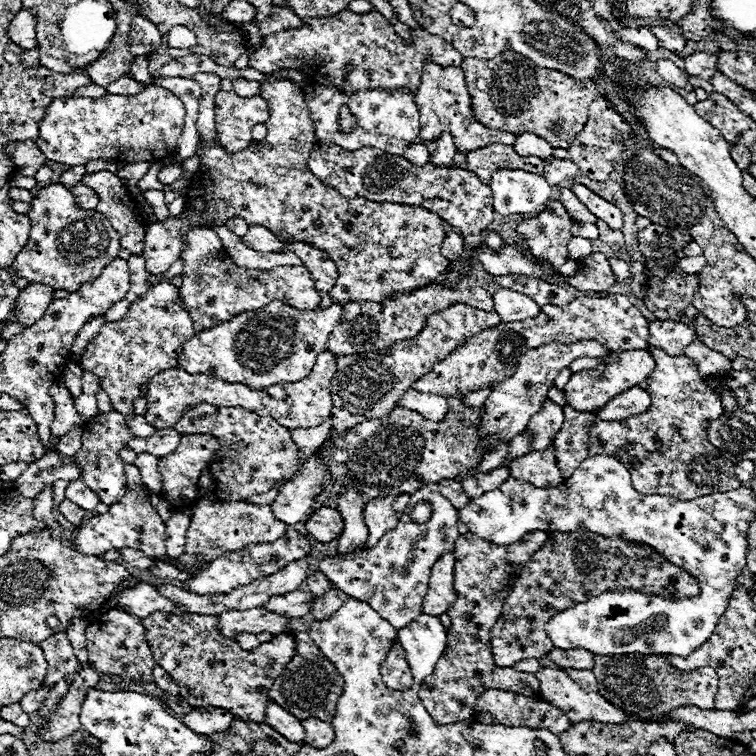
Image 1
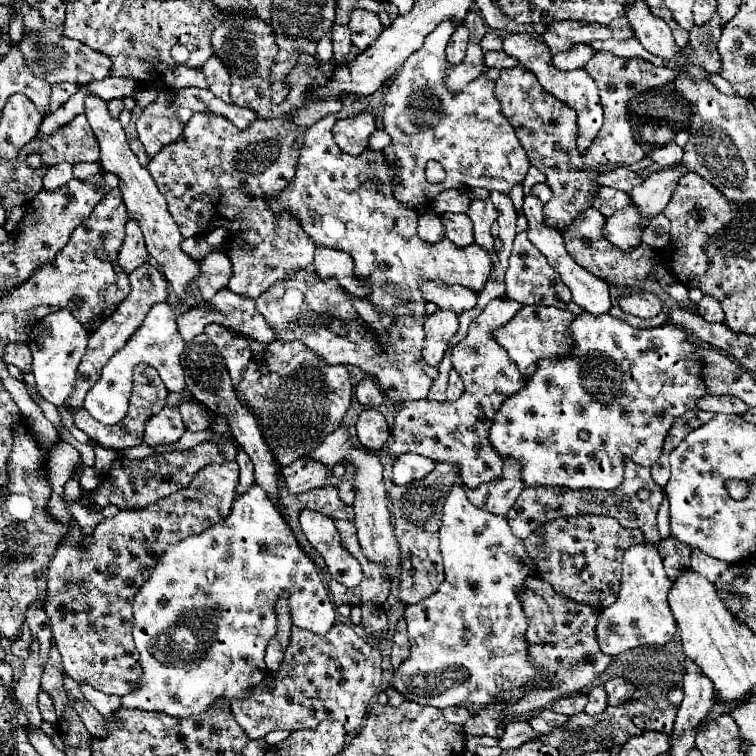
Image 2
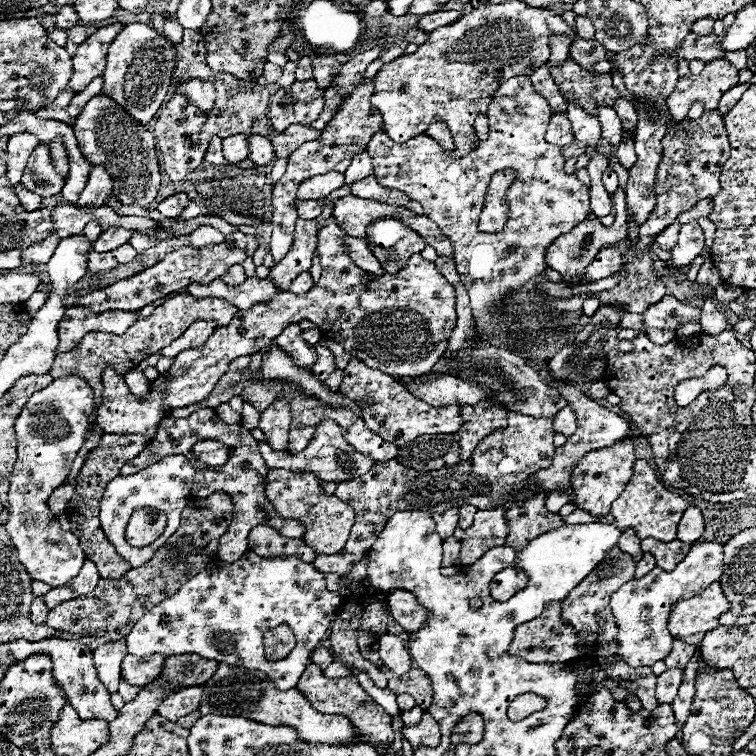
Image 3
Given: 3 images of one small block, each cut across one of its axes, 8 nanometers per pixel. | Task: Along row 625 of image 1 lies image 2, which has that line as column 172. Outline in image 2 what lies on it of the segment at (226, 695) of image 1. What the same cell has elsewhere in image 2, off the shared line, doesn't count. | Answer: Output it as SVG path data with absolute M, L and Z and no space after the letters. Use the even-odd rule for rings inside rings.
M194 114L194 116L190 118L190 122L186 124L182 136L180 136L176 142L172 142L170 146L166 146L162 152L158 152L158 154L150 160L150 164L148 164L148 170L150 170L150 174L152 174L152 178L154 178L156 186L158 186L158 190L160 190L162 196L166 198L168 210L170 210L174 222L178 224L180 232L184 234L184 238L190 238L190 236L206 236L206 232L210 232L210 230L214 230L214 228L218 228L218 226L224 226L224 228L230 232L230 240L232 240L230 244L232 244L232 248L228 250L228 256L230 256L234 268L232 268L232 278L230 278L228 290L232 290L234 294L238 294L238 296L242 296L242 298L258 298L258 296L260 296L264 290L268 290L274 282L280 282L280 280L290 278L296 270L302 270L302 268L310 266L312 260L314 260L314 250L316 250L316 246L314 246L314 242L302 232L302 228L300 228L294 218L287 212L279 218L276 218L276 216L268 210L268 206L266 206L266 198L282 192L282 190L290 184L290 180L294 178L296 160L298 160L298 150L300 150L304 132L306 132L306 126L296 126L296 124L292 124L292 122L284 122L284 120L278 120L278 118L276 118L276 120L262 120L262 118L258 118L248 130L238 130L236 126L232 126L232 122L228 122L228 118L222 118L220 114Z

